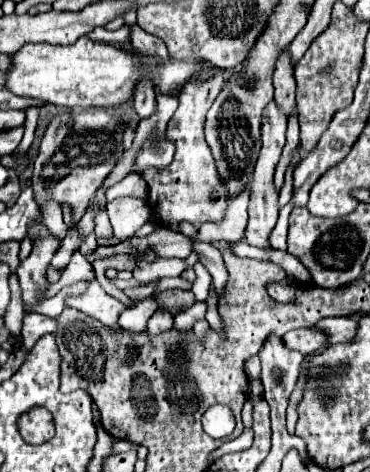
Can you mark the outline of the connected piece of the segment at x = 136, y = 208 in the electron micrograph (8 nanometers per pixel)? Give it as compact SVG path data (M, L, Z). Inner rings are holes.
M118 197L106 205L110 215L110 223L114 227L114 235L120 241L128 241L134 233L150 219L150 207L142 199L134 197Z

